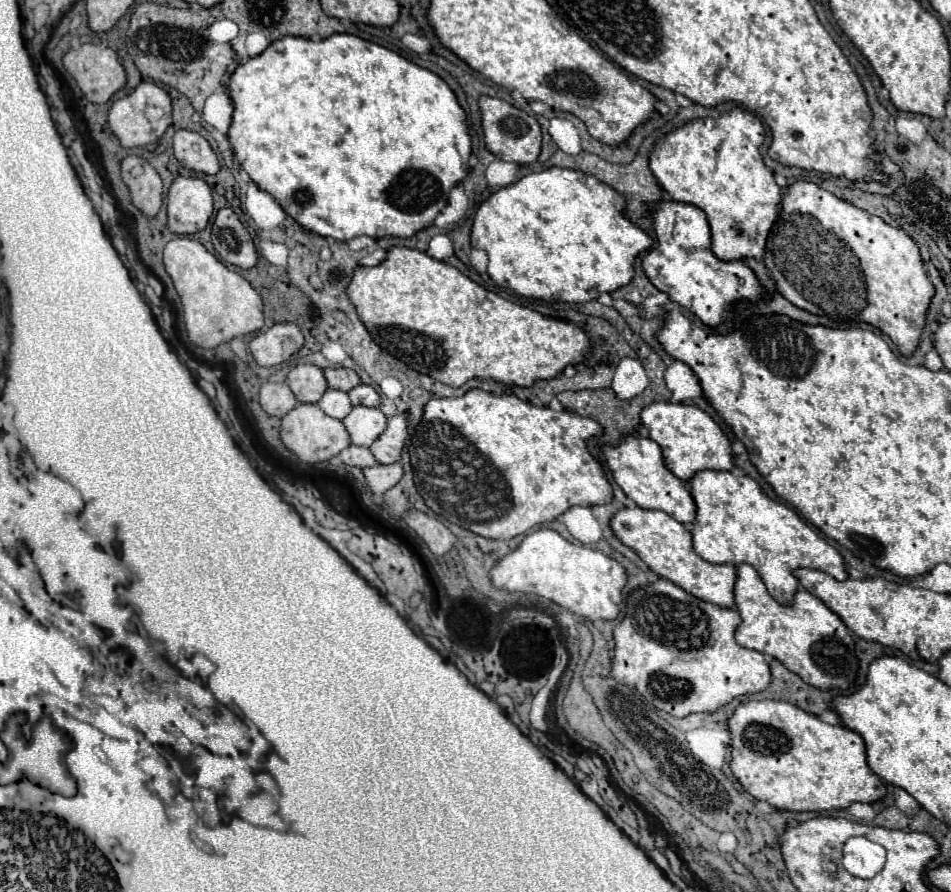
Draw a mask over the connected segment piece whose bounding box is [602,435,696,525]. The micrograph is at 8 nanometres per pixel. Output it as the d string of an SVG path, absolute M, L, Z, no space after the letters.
M624 435L618 445L602 445L602 453L606 457L606 463L614 475L614 481L622 487L622 491L642 509L660 509L668 515L672 515L676 521L690 525L696 517L694 499L688 491L688 485L680 481L674 473L670 473L664 465L662 449L656 441L648 437L636 437L636 435Z

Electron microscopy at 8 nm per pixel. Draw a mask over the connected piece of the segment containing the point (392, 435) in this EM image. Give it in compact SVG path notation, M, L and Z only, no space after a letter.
M408 413L390 417L386 431L370 445L370 451L380 465L390 465L390 463L400 461L400 453L402 453L406 435L408 435L406 421L408 421Z

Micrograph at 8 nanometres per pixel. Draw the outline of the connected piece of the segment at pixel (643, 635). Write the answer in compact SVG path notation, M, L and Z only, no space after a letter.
M658 579L628 593L626 615L612 631L614 659L610 673L618 683L638 691L650 705L674 717L686 717L690 713L712 713L734 697L764 691L772 681L764 655L736 643L734 629L738 623L740 615L736 609L724 609L714 603L706 603L686 593L672 581Z

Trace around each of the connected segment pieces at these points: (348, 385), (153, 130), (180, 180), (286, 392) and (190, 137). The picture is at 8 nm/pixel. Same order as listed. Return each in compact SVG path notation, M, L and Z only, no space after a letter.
M344 367L324 369L324 377L328 381L328 387L338 389L338 391L350 391L352 387L356 387L360 383L358 375L352 369L344 369Z
M140 83L130 95L112 103L108 111L108 125L112 133L118 137L120 145L132 149L132 147L156 143L168 129L170 117L172 117L172 105L168 93L156 83Z
M176 177L168 189L168 229L176 235L202 231L212 215L212 191L196 177Z
M264 383L260 387L260 407L272 415L272 417L282 417L286 415L290 409L296 407L296 399L294 393L290 391L290 387L286 387L286 383Z
M186 129L176 131L174 157L180 161L184 169L190 169L190 171L200 171L210 175L220 171L220 163L212 147L200 133L194 133L194 131L186 131Z

